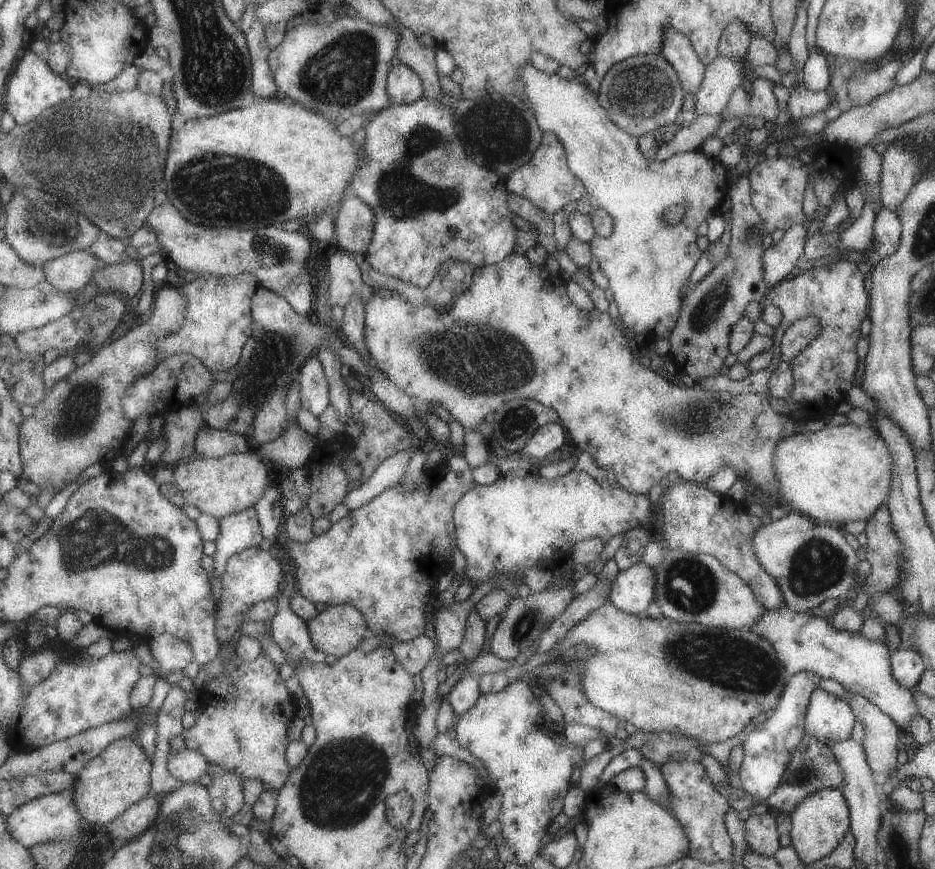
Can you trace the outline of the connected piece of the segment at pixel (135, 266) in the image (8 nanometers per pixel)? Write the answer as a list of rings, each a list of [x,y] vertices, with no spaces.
[[[141,260],[126,261],[117,265],[106,265],[95,276],[100,290],[120,292],[128,297],[138,296],[144,286],[146,274]]]

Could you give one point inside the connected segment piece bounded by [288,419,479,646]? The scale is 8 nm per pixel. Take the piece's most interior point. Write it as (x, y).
(373, 558)

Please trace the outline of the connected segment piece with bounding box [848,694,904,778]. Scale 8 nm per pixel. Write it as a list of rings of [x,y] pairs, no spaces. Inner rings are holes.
[[[854,694],[849,700],[849,705],[853,710],[855,719],[864,727],[864,740],[862,746],[866,755],[868,766],[872,772],[884,772],[888,778],[897,774],[898,740],[904,740],[902,729],[888,716],[882,712],[873,702],[866,697]]]

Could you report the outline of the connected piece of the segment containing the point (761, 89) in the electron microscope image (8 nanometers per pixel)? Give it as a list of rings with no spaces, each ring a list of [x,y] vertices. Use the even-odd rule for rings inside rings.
[[[757,78],[754,82],[754,92],[745,92],[740,85],[732,92],[727,107],[720,114],[722,122],[729,118],[751,119],[762,116],[764,120],[771,121],[780,114],[774,97],[774,83],[769,79]]]

